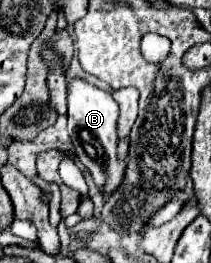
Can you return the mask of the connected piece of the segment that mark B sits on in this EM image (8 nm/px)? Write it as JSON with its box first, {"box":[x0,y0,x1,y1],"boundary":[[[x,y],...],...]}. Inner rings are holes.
{"box":[68,77,126,195],"boundary":[[[74,77],[68,85],[68,133],[74,145],[74,153],[78,155],[80,163],[90,171],[96,185],[102,189],[102,195],[112,193],[122,181],[126,163],[116,159],[116,117],[118,105],[108,91],[102,91],[96,85],[86,83],[80,77]]]}

